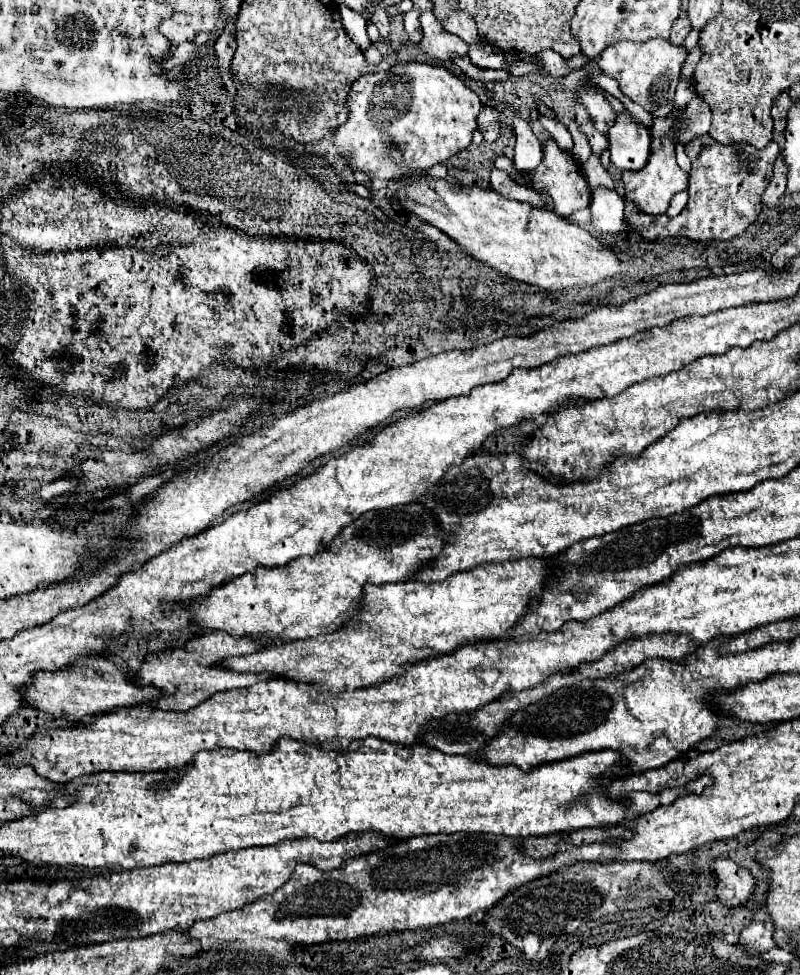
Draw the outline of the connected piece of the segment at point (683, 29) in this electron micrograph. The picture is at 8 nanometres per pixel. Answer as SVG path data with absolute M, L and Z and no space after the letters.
M677 18L673 28L671 28L671 36L669 36L669 42L675 44L675 46L681 46L683 40L687 38L691 26L689 26L689 20L687 18Z

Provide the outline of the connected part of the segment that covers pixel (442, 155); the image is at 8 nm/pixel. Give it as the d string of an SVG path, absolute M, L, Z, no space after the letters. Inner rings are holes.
M419 62L397 64L389 72L361 76L347 96L349 118L333 132L333 142L341 148L349 168L367 174L371 180L395 180L403 174L425 172L439 162L447 162L453 154L471 144L471 134L477 128L477 114L481 110L479 96L469 90L463 80L455 78L441 66L429 66ZM399 152L401 160L393 160L391 154Z

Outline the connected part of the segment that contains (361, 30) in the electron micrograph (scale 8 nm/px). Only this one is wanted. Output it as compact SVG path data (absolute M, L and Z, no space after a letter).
M341 4L339 10L341 10L343 26L345 26L345 30L349 32L349 36L353 38L353 42L355 42L361 50L367 50L367 48L371 46L371 40L369 40L369 36L367 36L367 32L365 32L367 22L365 22L357 12L349 10L345 4Z

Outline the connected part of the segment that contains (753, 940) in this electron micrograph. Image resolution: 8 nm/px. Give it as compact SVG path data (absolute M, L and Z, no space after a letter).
M751 922L739 934L739 946L745 950L745 954L757 954L763 950L771 950L775 946L773 926L763 924L763 922Z

